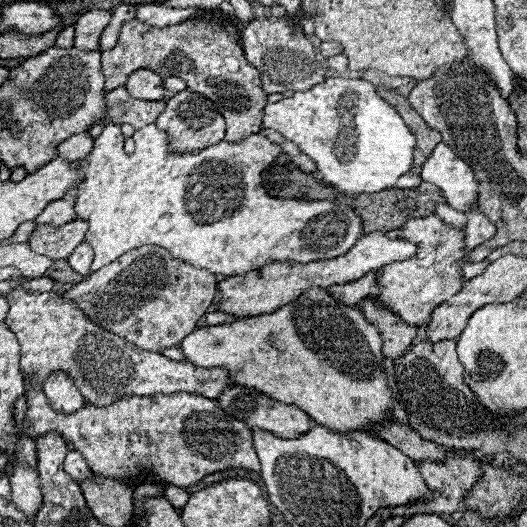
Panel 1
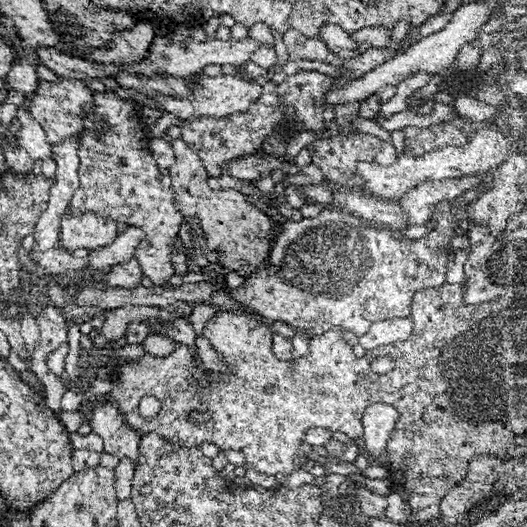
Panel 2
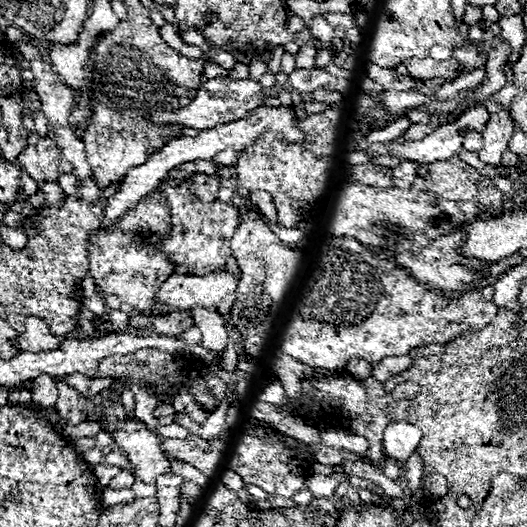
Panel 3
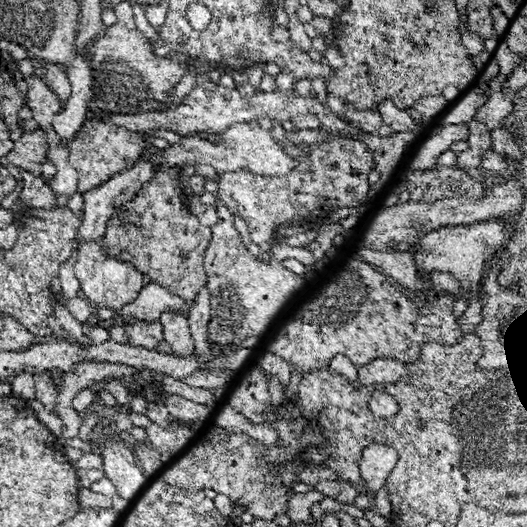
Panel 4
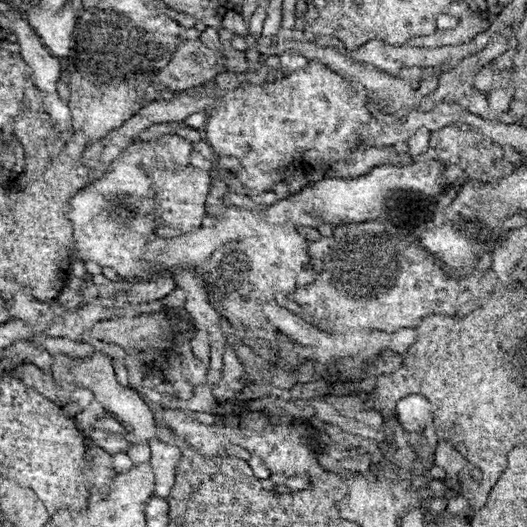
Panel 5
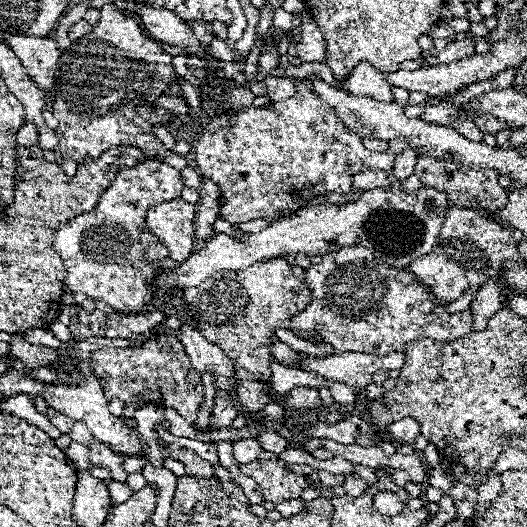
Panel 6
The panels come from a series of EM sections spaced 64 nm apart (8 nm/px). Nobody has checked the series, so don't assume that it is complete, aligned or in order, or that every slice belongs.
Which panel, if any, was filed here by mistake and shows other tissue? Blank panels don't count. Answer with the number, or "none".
1

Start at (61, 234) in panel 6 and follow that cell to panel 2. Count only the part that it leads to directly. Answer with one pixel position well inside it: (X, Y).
(90, 232)

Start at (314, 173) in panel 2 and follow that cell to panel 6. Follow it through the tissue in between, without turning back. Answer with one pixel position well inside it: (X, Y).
(366, 181)

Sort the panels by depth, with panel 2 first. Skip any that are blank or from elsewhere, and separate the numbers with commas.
2, 4, 3, 5, 6

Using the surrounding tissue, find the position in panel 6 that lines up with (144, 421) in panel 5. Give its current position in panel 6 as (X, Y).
(138, 450)

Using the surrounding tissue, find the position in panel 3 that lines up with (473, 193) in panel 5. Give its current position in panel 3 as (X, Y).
(471, 231)

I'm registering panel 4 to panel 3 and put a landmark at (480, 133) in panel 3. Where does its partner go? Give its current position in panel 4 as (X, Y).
(463, 141)

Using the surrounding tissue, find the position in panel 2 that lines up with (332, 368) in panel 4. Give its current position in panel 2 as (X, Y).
(335, 340)

